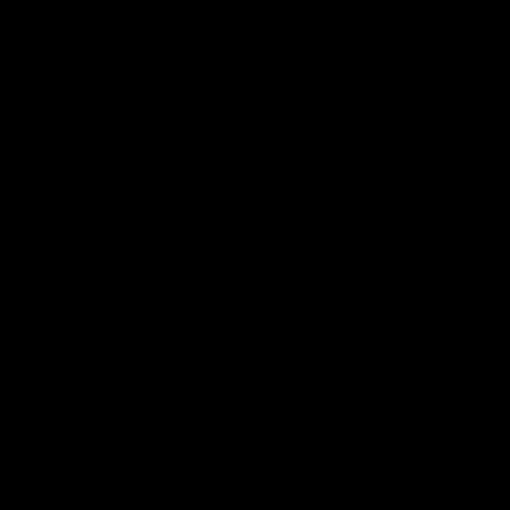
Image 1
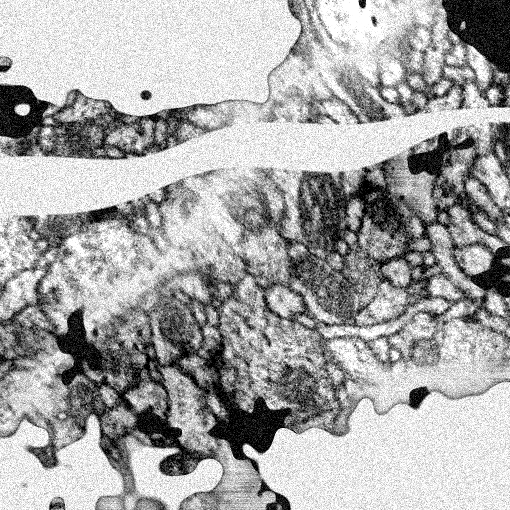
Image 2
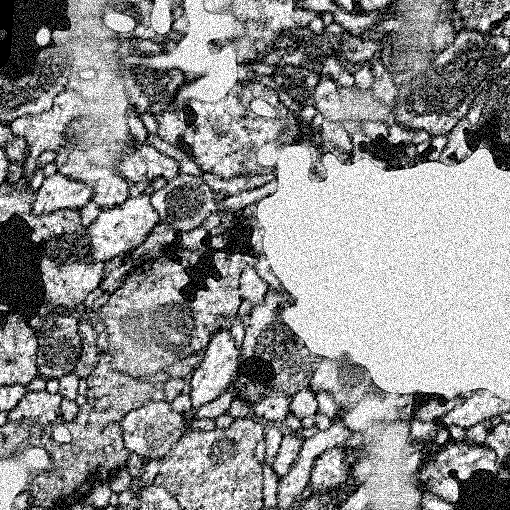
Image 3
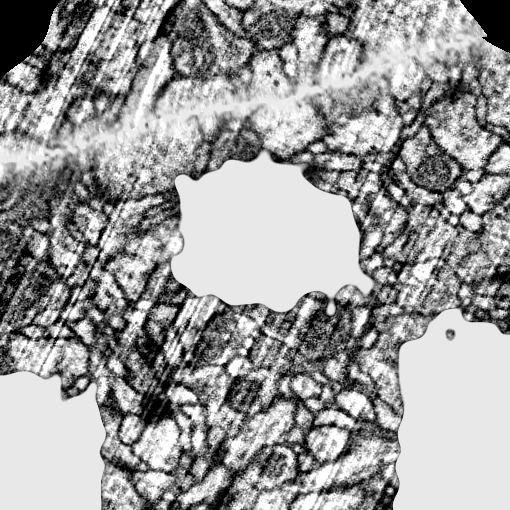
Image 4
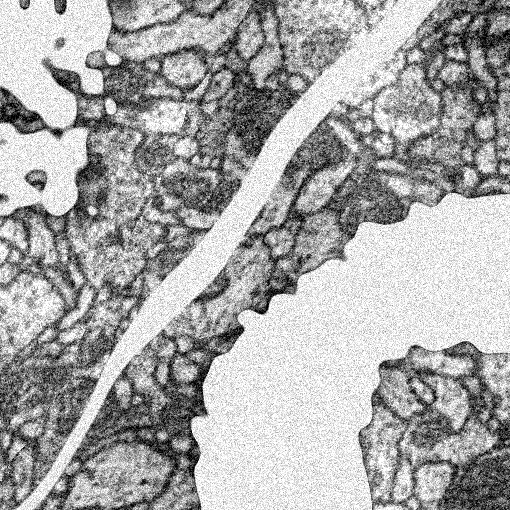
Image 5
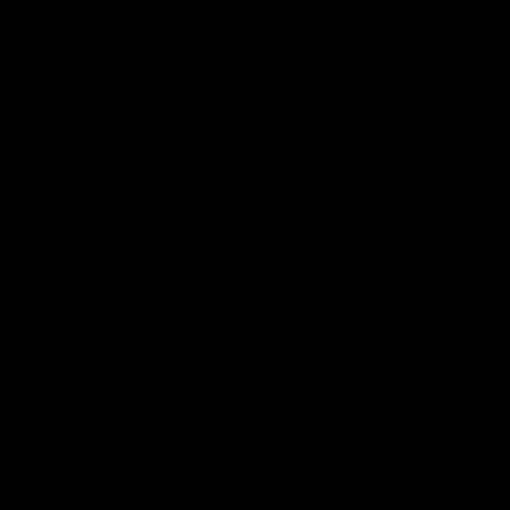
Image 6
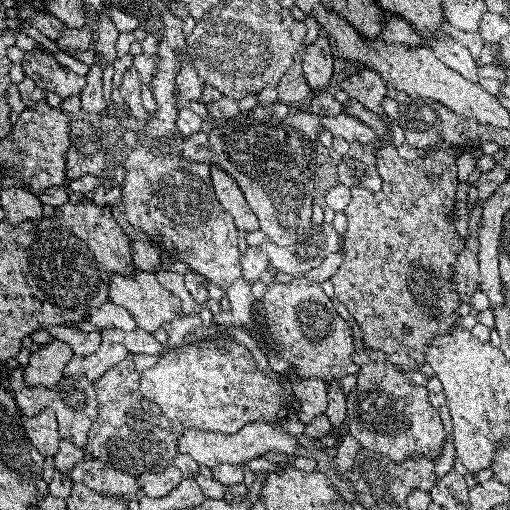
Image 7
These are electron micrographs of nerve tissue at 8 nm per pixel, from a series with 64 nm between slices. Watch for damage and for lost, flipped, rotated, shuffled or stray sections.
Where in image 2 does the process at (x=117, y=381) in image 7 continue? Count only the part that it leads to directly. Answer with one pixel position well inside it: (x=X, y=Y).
(x=30, y=334)

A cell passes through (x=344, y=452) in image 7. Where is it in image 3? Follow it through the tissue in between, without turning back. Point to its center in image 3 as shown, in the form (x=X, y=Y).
(x=384, y=88)

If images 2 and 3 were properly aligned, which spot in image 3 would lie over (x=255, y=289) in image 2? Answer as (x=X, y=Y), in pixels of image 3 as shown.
(x=250, y=266)

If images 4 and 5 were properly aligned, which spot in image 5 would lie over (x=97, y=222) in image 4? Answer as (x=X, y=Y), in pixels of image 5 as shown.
(x=188, y=365)

